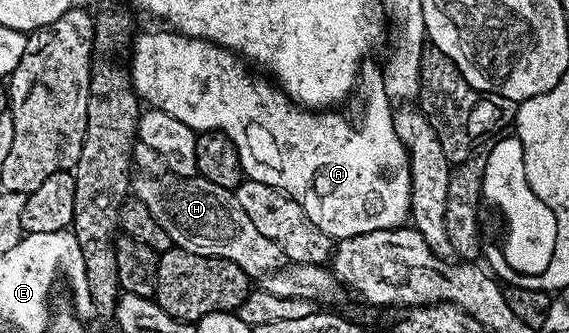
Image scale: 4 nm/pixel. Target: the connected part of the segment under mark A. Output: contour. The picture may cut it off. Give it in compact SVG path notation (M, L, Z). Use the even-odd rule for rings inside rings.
M175 30L163 31L156 33L144 32L141 36L139 33L130 44L130 49L132 48L132 65L130 65L132 86L136 90L136 95L140 97L145 105L161 108L163 112L170 114L170 118L178 118L178 122L186 122L186 126L190 126L192 131L197 134L202 132L221 132L229 136L238 150L238 158L240 159L240 165L244 168L245 177L262 182L280 192L285 192L289 198L302 206L302 210L306 210L306 218L310 218L310 222L314 222L314 226L318 226L318 230L322 230L326 235L331 236L333 241L339 242L358 234L370 234L374 230L398 228L409 219L412 210L412 167L408 161L408 152L404 148L404 143L400 141L396 133L393 105L380 86L374 86L374 88L369 90L368 101L364 104L364 117L360 120L360 128L355 128L350 121L343 120L340 116L335 116L335 111L312 111L303 106L297 106L293 101L289 100L284 91L278 90L275 83L269 82L267 79L264 79L265 81L255 80L244 69L246 67L245 61L237 53L227 48L219 48L208 40L201 40L192 36L181 36Z

